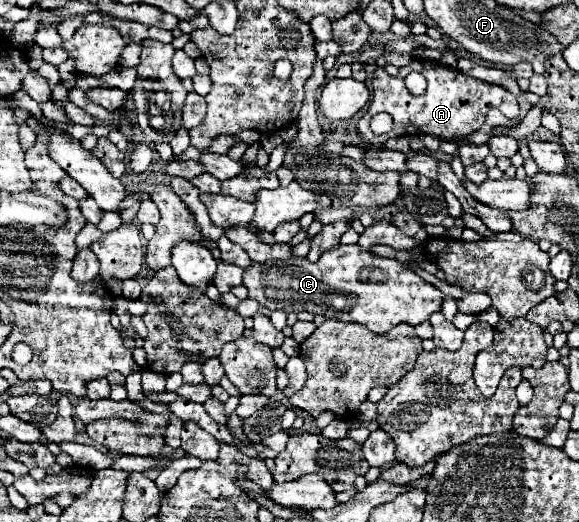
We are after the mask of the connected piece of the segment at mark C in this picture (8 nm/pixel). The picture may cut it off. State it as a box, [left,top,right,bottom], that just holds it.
[244,245,444,333]

